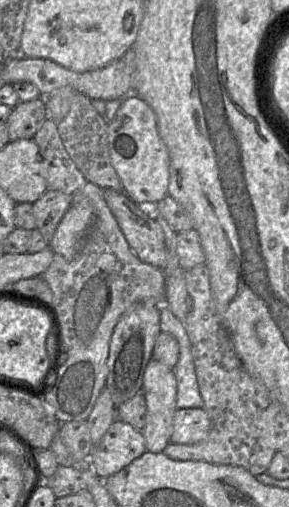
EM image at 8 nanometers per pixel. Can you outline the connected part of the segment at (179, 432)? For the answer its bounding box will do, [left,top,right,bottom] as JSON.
[170,408,211,445]

